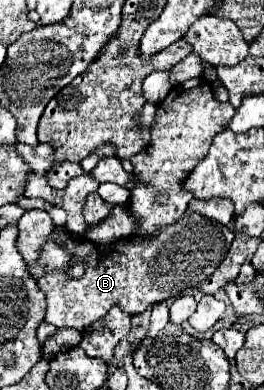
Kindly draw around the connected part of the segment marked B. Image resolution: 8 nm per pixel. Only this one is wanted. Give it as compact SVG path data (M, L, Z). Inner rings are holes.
M184 215L152 239L128 237L110 245L96 245L82 237L70 237L64 245L74 253L72 263L86 263L86 273L80 279L68 279L64 269L52 271L38 281L48 303L44 321L58 329L68 327L84 331L96 323L96 319L104 317L114 305L128 315L140 315L148 305L172 299L206 281L226 257L232 239L234 233L228 227L204 219L202 215Z

